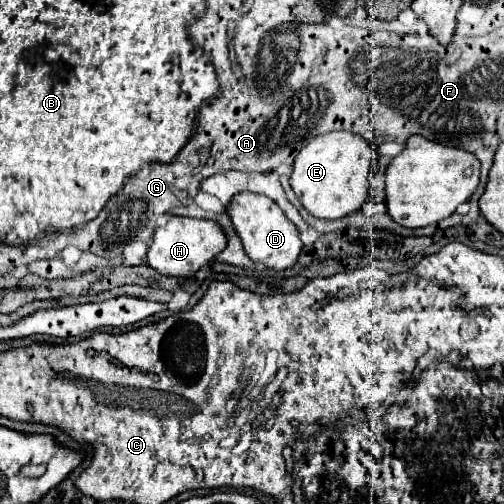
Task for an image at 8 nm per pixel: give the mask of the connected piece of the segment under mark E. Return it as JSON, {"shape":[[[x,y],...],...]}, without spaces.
{"shape":[[[332,131],[314,137],[296,157],[290,185],[302,205],[320,219],[340,219],[358,211],[370,195],[370,177],[376,173],[376,147],[362,135],[350,131]]]}

